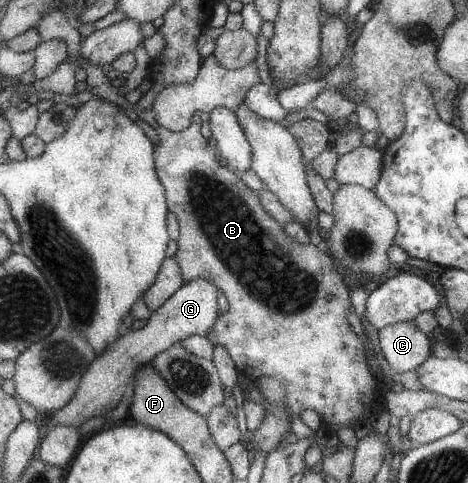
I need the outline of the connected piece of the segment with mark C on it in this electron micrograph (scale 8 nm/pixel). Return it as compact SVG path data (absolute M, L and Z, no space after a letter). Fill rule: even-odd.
M396 321L390 326L381 328L376 333L376 347L382 352L384 360L392 373L413 370L429 357L431 337L418 330L411 322Z

